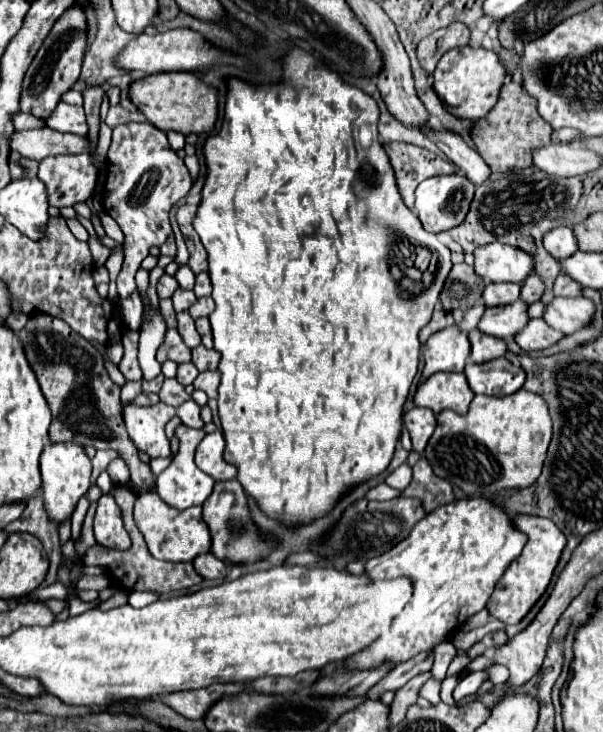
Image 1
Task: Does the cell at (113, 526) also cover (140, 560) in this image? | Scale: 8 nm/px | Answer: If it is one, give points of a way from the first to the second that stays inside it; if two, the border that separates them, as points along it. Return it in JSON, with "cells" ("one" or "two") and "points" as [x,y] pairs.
{"cells":"two","points":[[97,545],[101,545],[106,550],[115,549],[118,551],[128,550],[132,546],[131,537],[127,530],[125,530],[121,509],[115,499]]}

